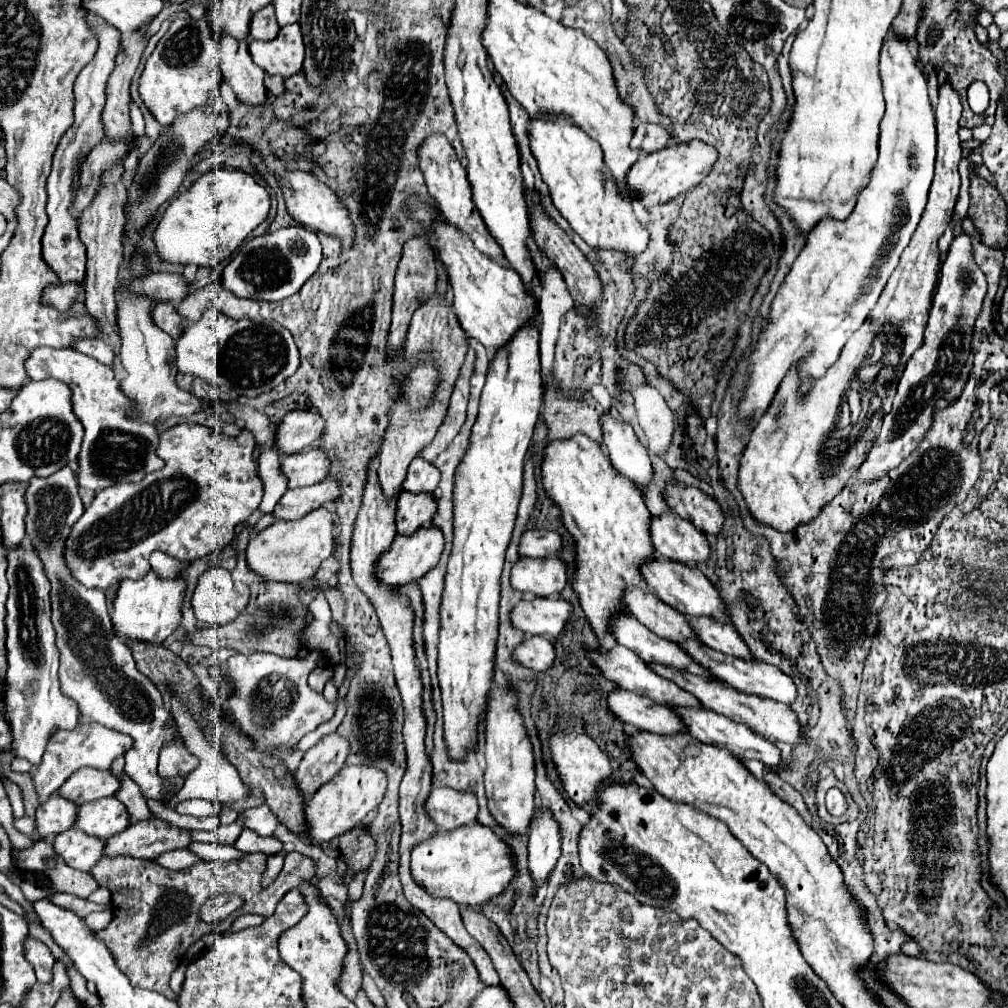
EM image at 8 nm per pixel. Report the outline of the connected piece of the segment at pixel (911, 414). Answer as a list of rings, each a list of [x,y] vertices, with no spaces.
[[[962,231],[960,235],[954,237],[946,253],[940,285],[934,295],[934,305],[926,327],[924,345],[906,363],[906,369],[898,383],[898,393],[894,397],[894,407],[884,417],[882,429],[854,479],[858,479],[860,483],[874,481],[884,473],[888,473],[890,469],[898,467],[914,449],[918,449],[918,443],[922,443],[926,431],[930,431],[934,423],[936,407],[944,403],[944,393],[950,391],[960,381],[960,371],[970,355],[974,339],[974,323],[976,317],[980,315],[986,291],[988,291],[986,275],[974,259],[972,237],[966,231]]]

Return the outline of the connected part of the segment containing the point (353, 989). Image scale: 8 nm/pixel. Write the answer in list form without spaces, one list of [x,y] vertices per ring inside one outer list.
[[[350,943],[350,953],[346,957],[346,965],[344,965],[344,973],[340,977],[340,985],[342,985],[342,991],[346,997],[356,997],[356,993],[360,991],[362,987],[362,967],[360,967],[360,957],[358,957],[358,951],[356,951],[356,943]]]

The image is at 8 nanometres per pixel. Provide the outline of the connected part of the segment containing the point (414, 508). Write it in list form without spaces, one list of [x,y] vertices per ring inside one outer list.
[[[402,491],[396,509],[396,531],[402,535],[412,535],[420,525],[428,525],[434,517],[436,505],[434,495],[410,495],[410,491]]]

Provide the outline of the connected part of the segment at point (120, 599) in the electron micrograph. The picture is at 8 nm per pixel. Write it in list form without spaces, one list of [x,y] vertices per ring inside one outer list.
[[[148,571],[146,577],[132,581],[124,579],[120,583],[120,589],[112,603],[112,623],[120,637],[150,641],[150,643],[162,643],[168,635],[172,635],[182,619],[184,609],[184,597],[186,597],[188,581],[182,575],[176,575],[174,579],[162,579],[156,571]]]

